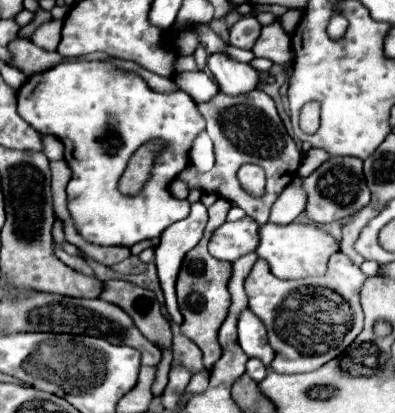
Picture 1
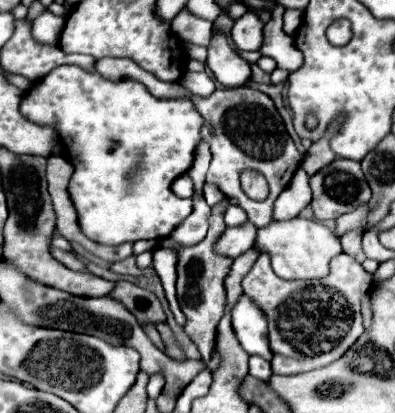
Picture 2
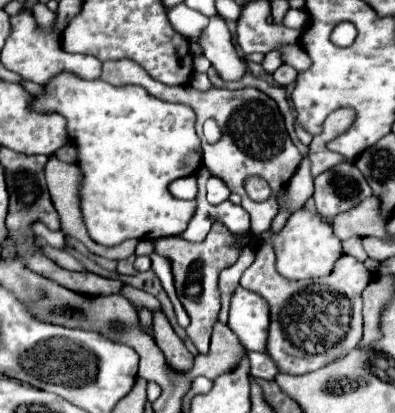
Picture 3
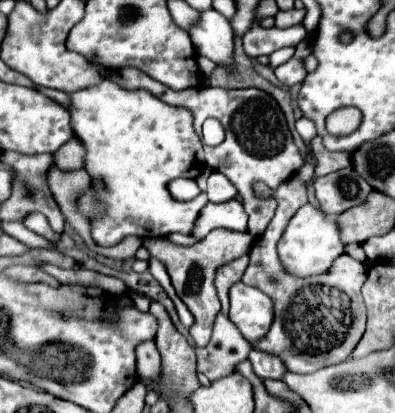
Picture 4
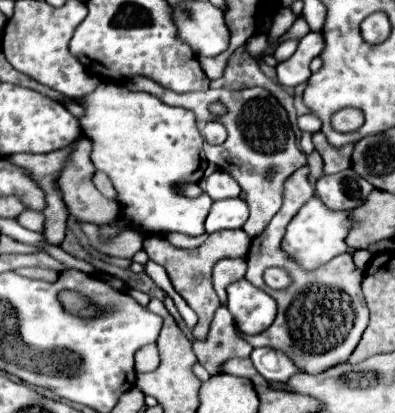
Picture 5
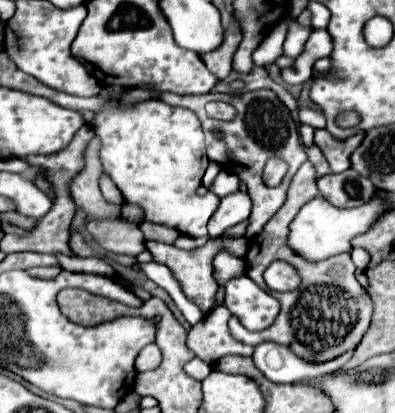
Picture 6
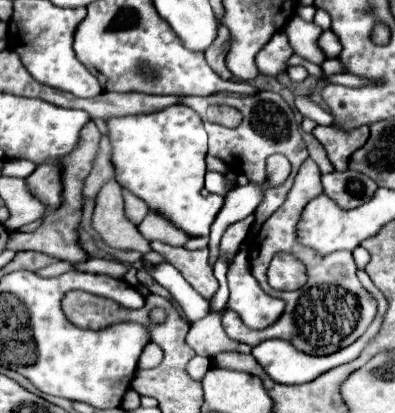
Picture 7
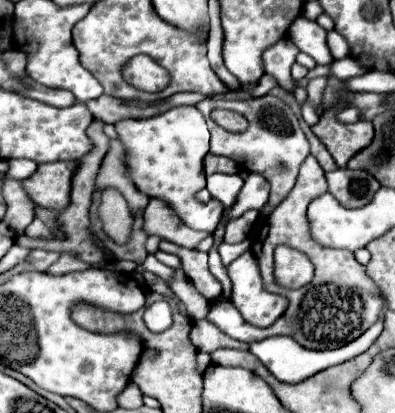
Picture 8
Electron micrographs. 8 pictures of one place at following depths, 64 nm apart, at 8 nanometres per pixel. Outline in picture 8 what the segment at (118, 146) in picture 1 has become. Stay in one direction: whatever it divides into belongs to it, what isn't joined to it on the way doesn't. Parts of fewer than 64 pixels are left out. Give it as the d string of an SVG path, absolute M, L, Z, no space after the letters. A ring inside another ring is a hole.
M176 106L166 110L164 114L152 116L152 118L140 118L140 120L120 120L114 124L118 140L124 146L124 162L128 166L128 176L134 182L134 186L144 192L148 198L158 198L166 202L176 216L192 230L200 232L214 232L224 206L216 198L212 198L208 204L200 202L196 198L196 192L200 192L206 186L206 176L204 176L204 156L208 154L208 128L204 122L204 116L194 108L194 106Z

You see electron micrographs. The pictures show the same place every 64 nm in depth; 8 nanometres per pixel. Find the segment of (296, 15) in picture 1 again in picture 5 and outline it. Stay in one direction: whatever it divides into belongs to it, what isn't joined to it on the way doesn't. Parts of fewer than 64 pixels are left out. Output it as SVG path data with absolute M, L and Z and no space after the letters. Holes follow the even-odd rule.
M280 8L276 14L274 14L274 22L272 22L272 28L268 32L270 38L278 38L280 34L284 34L294 22L296 22L296 14L290 10L290 8Z

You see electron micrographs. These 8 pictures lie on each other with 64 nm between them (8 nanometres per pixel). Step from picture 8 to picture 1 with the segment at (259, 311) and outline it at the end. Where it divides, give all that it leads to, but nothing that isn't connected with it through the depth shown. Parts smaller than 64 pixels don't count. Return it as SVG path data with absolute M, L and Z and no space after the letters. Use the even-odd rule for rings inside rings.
M244 310L238 318L238 344L250 358L262 360L266 368L274 360L274 352L266 340L266 328L250 310Z

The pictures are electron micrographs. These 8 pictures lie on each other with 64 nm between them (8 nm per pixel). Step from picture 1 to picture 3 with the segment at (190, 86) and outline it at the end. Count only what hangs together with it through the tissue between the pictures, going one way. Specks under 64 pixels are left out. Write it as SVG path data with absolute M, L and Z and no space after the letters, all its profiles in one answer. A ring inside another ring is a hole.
M194 72L194 74L190 76L188 84L190 84L194 90L200 90L200 92L206 92L206 90L210 90L210 88L212 88L212 84L210 84L208 76L206 76L206 74L198 74L198 72Z

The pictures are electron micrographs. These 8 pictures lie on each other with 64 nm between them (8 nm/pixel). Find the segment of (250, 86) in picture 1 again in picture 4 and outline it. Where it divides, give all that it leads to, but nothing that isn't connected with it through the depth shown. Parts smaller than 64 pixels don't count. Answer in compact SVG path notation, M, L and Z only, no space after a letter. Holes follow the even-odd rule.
M214 8L202 12L200 24L190 30L190 38L198 56L206 56L224 68L234 64L234 30Z

